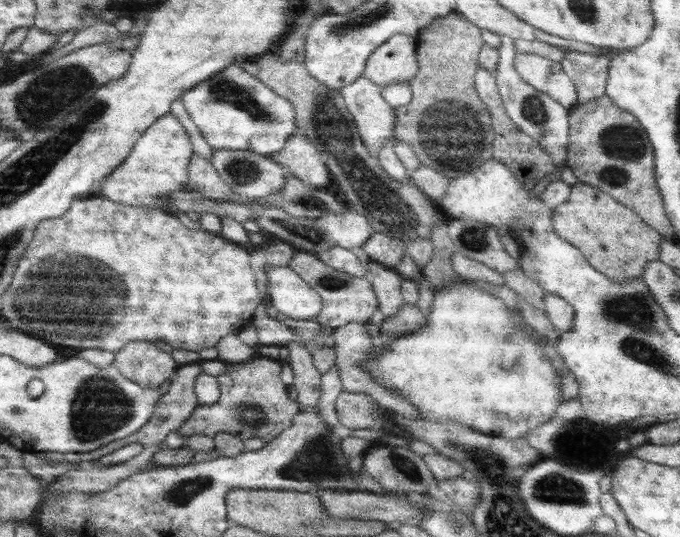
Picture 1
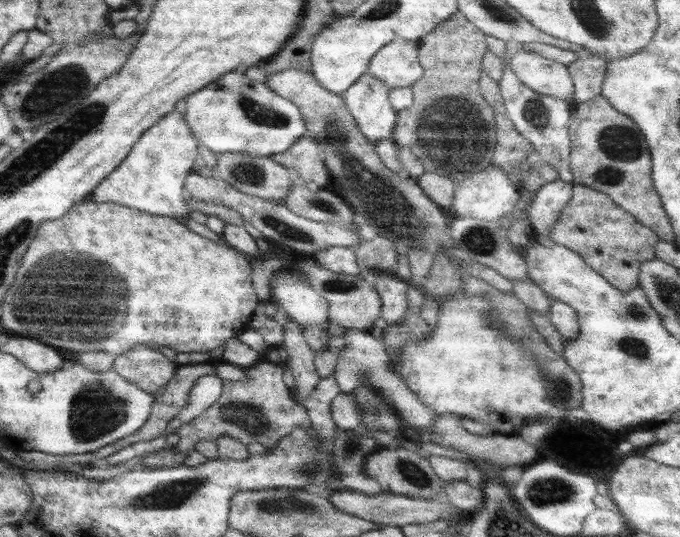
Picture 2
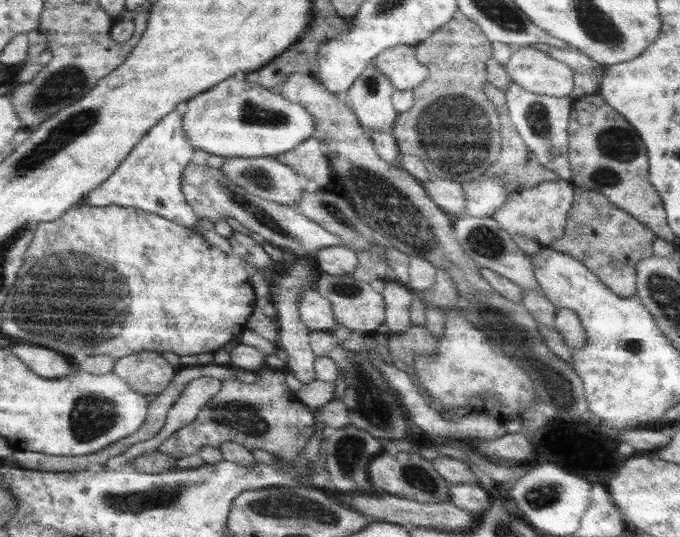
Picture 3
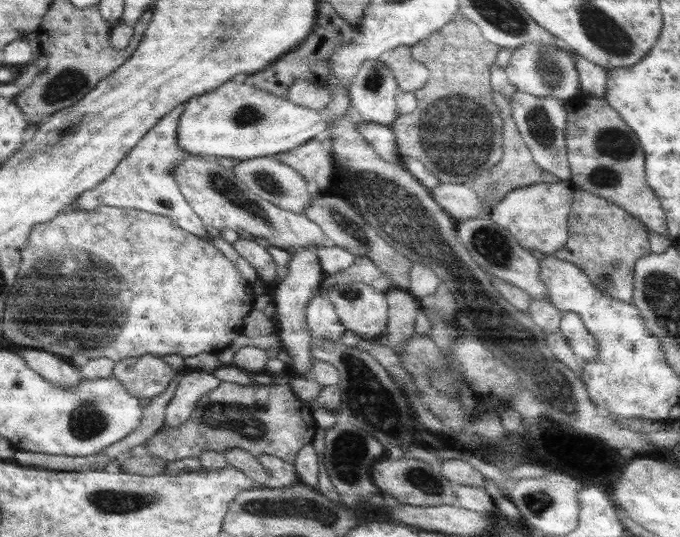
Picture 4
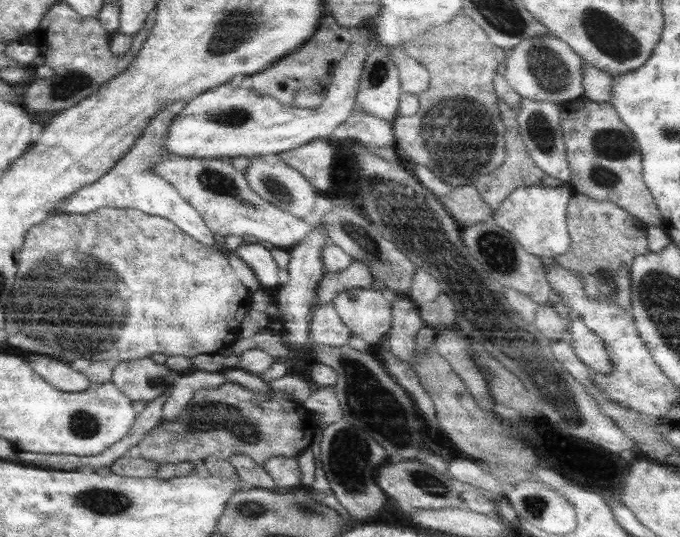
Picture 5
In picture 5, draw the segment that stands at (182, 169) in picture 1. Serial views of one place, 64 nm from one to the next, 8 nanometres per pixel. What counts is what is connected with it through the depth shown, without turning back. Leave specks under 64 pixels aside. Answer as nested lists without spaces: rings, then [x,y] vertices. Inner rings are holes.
[[[188,99],[163,104],[161,110],[151,118],[149,125],[131,150],[108,173],[96,180],[96,183],[88,184],[76,191],[75,194],[65,198],[58,208],[54,209],[54,215],[90,214],[106,206],[114,209],[140,210],[148,216],[158,216],[170,220],[172,224],[176,224],[178,228],[188,233],[188,236],[199,240],[206,246],[218,248],[214,242],[214,233],[207,228],[200,214],[172,188],[172,184],[168,184],[166,180],[162,180],[150,172],[150,167],[158,159],[166,159],[166,156],[170,156],[164,152],[162,141],[167,136],[172,119],[186,106],[186,102]]]

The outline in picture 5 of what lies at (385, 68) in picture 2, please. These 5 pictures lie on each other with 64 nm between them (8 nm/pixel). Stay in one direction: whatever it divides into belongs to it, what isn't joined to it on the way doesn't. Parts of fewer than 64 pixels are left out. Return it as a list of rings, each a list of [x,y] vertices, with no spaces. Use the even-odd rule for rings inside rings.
[[[402,47],[391,48],[389,56],[398,69],[401,87],[406,93],[418,94],[428,88],[428,70],[422,64],[418,64],[415,58],[408,56]]]

